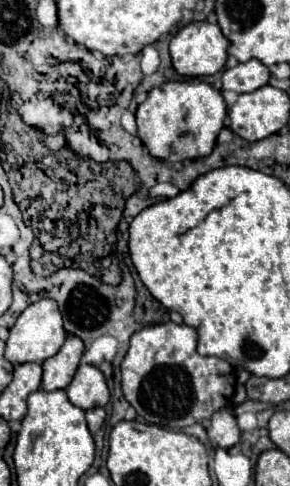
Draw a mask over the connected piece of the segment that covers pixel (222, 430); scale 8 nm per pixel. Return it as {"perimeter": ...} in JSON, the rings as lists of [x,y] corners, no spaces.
{"perimeter":[[[219,409],[211,417],[211,427],[207,429],[207,435],[215,447],[229,449],[239,443],[241,429],[237,427],[237,419],[229,409]]]}

